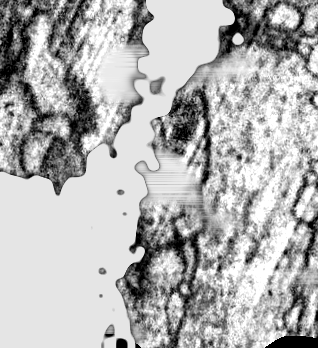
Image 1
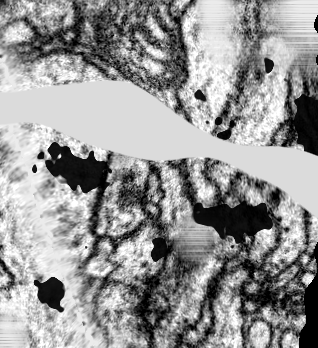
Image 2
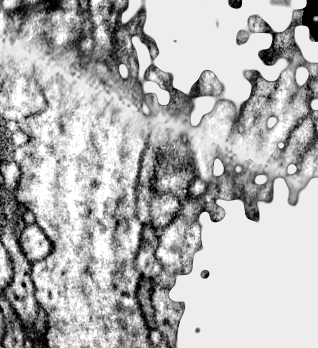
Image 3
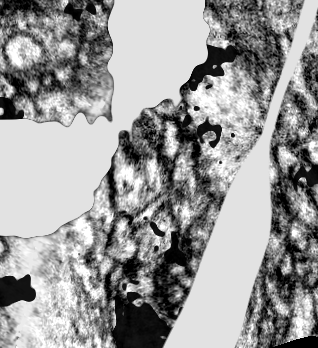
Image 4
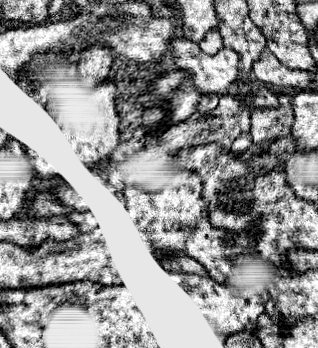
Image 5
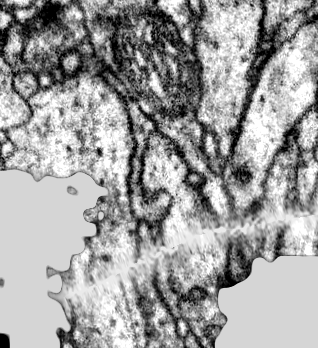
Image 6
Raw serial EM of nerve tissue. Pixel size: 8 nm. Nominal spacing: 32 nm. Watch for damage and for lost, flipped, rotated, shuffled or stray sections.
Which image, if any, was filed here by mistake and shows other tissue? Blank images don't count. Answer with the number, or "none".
5

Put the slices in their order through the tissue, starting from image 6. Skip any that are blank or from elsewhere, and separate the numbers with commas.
6, 3, 2, 1, 4

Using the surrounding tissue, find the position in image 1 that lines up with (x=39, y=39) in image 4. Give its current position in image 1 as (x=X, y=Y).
(x=266, y=6)

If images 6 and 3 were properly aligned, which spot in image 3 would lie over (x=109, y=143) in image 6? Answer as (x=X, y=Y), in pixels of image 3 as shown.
(x=121, y=142)

